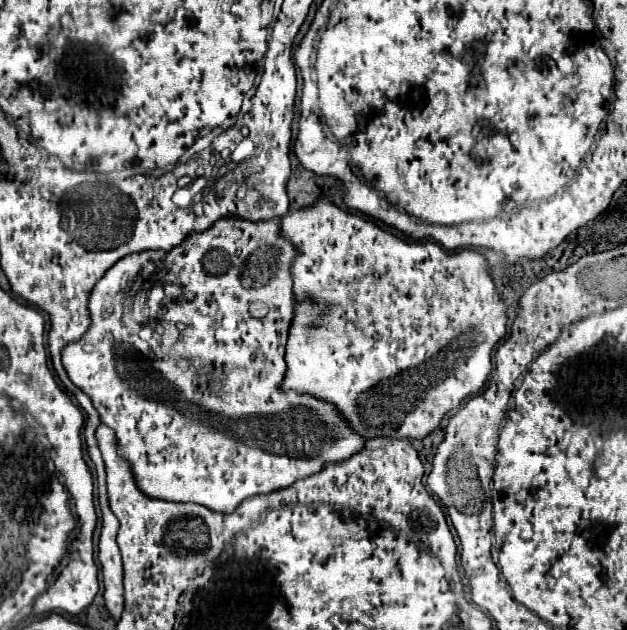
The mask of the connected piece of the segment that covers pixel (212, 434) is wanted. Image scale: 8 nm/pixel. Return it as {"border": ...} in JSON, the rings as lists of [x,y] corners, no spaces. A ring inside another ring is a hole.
{"border":[[[221,218],[219,222],[215,222],[215,226],[207,228],[203,234],[191,234],[183,244],[175,246],[169,252],[161,254],[161,252],[147,250],[147,252],[137,252],[127,258],[121,258],[95,284],[95,290],[91,292],[91,298],[87,300],[91,326],[79,340],[67,344],[61,350],[61,360],[63,360],[69,380],[91,398],[95,410],[99,412],[101,422],[115,432],[117,454],[131,466],[137,488],[145,492],[149,498],[173,500],[173,502],[195,502],[221,514],[233,514],[245,498],[287,488],[301,478],[313,476],[325,466],[339,464],[351,458],[353,454],[357,454],[359,450],[363,450],[367,440],[361,434],[351,432],[349,422],[343,418],[343,414],[339,414],[339,410],[335,410],[331,402],[317,400],[311,394],[299,394],[295,390],[289,392],[281,388],[281,382],[287,372],[285,344],[287,344],[289,326],[293,322],[293,310],[297,306],[297,298],[293,292],[293,274],[291,274],[291,266],[295,258],[297,258],[297,250],[289,238],[283,238],[279,220],[247,222],[243,218]],[[149,284],[157,284],[163,290],[153,300],[149,298]]]}

